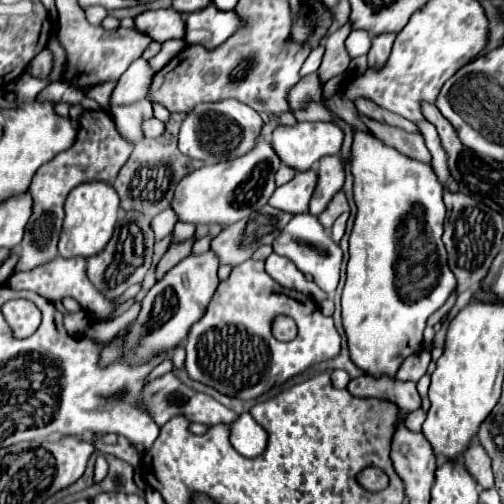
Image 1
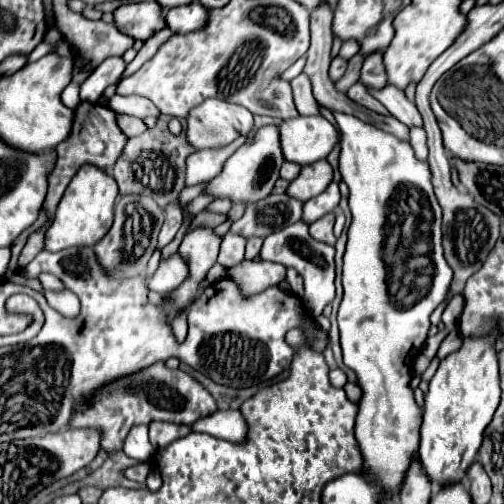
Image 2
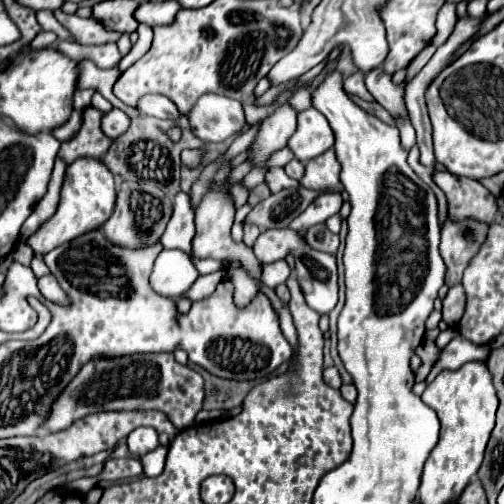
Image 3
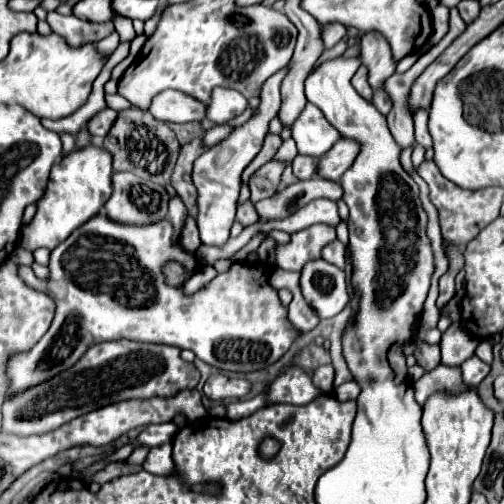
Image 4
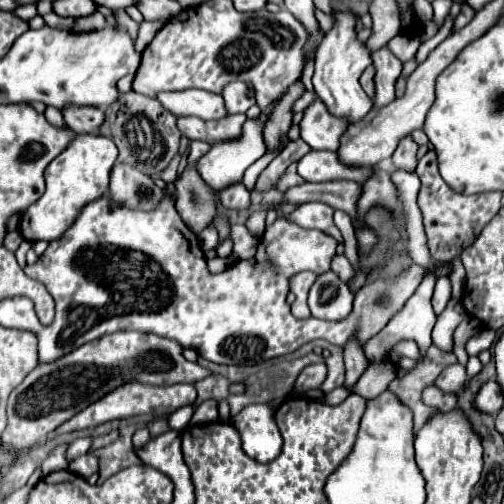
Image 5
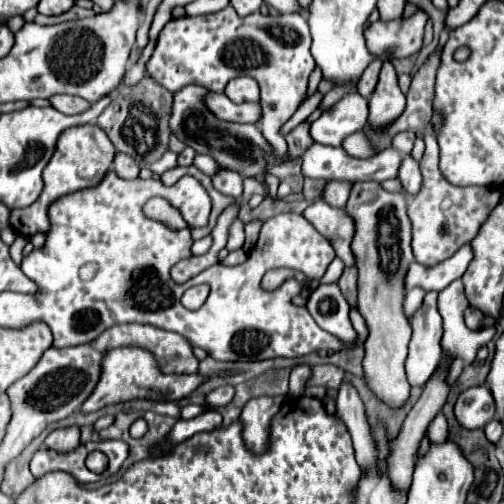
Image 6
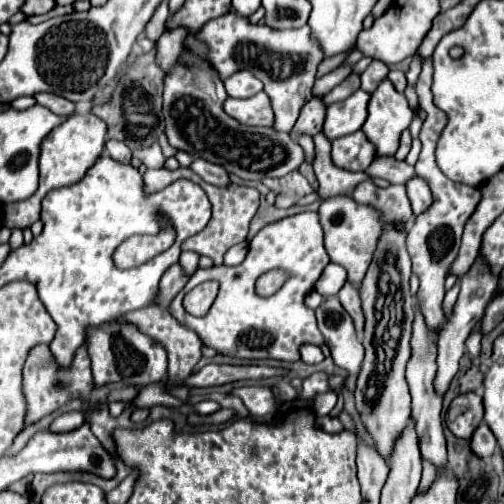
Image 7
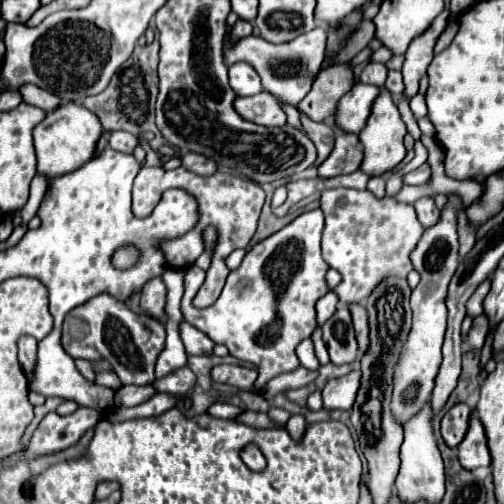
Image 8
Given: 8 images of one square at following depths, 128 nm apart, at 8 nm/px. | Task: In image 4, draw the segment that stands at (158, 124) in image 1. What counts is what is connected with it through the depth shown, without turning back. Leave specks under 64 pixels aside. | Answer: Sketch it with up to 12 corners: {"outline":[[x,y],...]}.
{"outline":[[116,110],[98,112],[86,128],[92,136],[108,136]]}

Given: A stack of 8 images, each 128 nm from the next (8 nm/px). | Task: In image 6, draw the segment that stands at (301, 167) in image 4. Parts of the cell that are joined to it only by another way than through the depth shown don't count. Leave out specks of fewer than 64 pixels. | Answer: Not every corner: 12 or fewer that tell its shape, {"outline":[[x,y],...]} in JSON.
{"outline":[[312,144],[302,174],[314,180],[384,182],[402,154],[386,148],[352,158],[342,146]]}

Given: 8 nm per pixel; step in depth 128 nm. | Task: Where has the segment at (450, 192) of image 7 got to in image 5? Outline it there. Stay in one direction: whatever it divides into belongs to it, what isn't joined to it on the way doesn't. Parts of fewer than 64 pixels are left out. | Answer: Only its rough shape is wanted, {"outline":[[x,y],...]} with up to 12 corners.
{"outline":[[436,152],[416,166],[434,260],[452,260],[498,214],[502,192],[454,192]]}

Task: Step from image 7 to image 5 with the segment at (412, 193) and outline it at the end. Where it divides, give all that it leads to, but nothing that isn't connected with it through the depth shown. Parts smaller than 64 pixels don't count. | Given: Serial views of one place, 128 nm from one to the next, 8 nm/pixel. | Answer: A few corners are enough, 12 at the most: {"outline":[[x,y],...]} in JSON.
{"outline":[[404,136],[392,154],[394,168],[414,170],[418,144]]}

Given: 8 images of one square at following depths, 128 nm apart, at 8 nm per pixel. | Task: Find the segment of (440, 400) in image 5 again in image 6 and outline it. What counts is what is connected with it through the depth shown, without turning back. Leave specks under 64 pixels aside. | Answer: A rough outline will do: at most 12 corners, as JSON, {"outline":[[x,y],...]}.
{"outline":[[444,415],[430,422],[430,440],[442,442],[448,436],[448,422]]}

